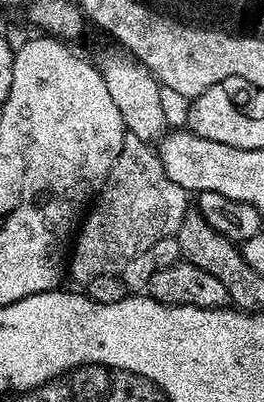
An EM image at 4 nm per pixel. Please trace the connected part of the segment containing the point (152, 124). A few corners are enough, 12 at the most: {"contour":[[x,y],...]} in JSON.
{"contour":[[122,49],[97,66],[138,139],[158,140],[168,126],[154,73]]}

